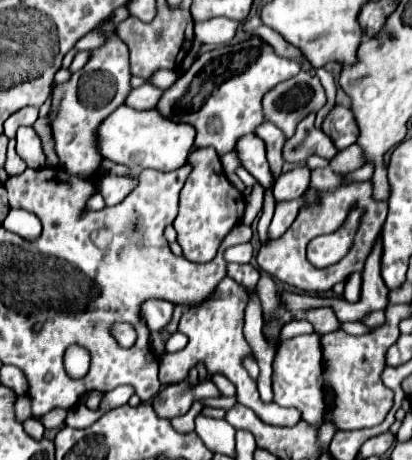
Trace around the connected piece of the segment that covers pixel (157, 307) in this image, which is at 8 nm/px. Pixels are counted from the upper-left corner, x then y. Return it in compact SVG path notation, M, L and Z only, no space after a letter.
M151 299L151 301L145 301L143 307L141 307L141 315L145 317L147 321L147 327L151 331L161 331L169 325L169 321L173 319L173 307L169 301L157 301L157 299Z

